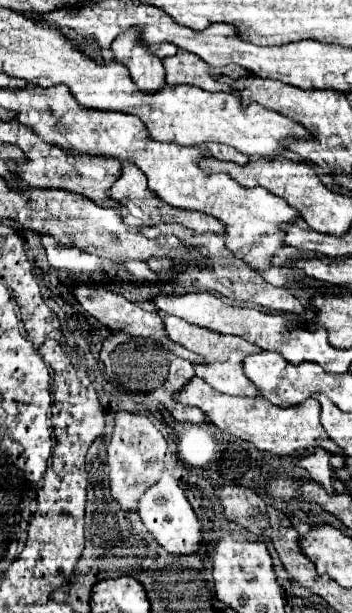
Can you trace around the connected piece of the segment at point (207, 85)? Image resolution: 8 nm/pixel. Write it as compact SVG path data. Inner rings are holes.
M179 49L177 55L163 59L163 65L169 85L199 85L207 91L229 91L229 85L217 80L220 76L233 79L249 76L249 72L235 64L211 67L201 61L201 57L197 57L195 53L183 49Z

